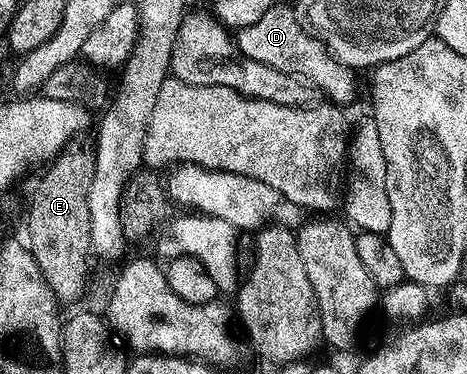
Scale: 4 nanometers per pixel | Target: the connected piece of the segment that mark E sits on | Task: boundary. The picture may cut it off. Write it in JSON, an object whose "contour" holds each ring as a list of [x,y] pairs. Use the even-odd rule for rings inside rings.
{"contour":[[[65,151],[46,168],[47,174],[39,181],[35,194],[31,197],[31,210],[27,213],[27,237],[25,244],[31,250],[31,257],[43,276],[56,302],[75,301],[83,293],[83,275],[87,271],[87,257],[91,253],[91,236],[89,235],[89,209],[87,196],[89,183],[95,174],[95,159],[90,152]]]}

